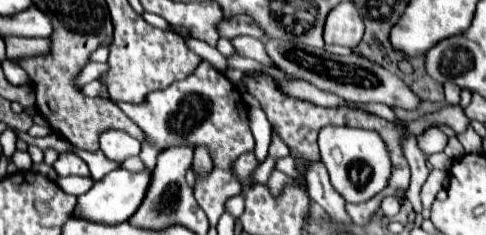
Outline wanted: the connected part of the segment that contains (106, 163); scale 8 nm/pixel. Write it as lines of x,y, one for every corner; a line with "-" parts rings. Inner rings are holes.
75,147
75,153
89,165
89,171
91,171
93,179
103,179
107,173
111,173
115,169
121,169
121,163
107,159
101,149
91,153
91,151
81,151
81,149

